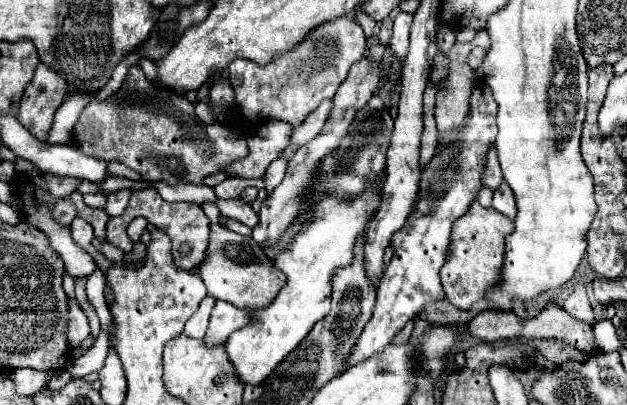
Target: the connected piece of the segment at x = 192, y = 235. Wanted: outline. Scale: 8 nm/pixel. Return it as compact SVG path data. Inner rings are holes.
M156 189L134 191L132 199L130 199L130 203L126 207L126 211L120 217L110 217L108 225L106 225L106 237L108 237L108 241L114 243L114 245L118 245L126 253L132 251L132 239L126 235L126 227L136 217L146 217L148 223L156 225L158 229L162 229L172 239L174 261L176 261L178 267L192 271L200 263L200 259L204 257L204 251L208 247L208 225L210 225L210 221L208 221L206 213L202 211L200 205L196 205L196 203L168 203L168 201L164 201L156 193ZM182 245L190 245L190 251L188 253L180 253Z

